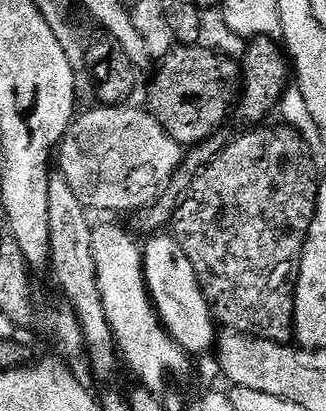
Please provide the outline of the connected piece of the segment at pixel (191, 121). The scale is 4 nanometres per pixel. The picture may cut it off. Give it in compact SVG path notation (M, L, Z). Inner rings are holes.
M175 46L171 49L170 53L167 54L164 59L157 65L156 71L158 73L154 76L154 81L150 84L150 105L148 105L148 111L151 115L154 116L156 122L160 124L167 131L176 143L183 146L197 146L204 143L205 140L210 139L211 136L221 133L223 130L222 123L230 116L230 111L235 111L236 105L240 100L240 89L242 87L242 70L239 64L239 61L236 59L233 60L230 56L217 56L210 48L204 48L205 46L195 46L195 47L181 47Z

